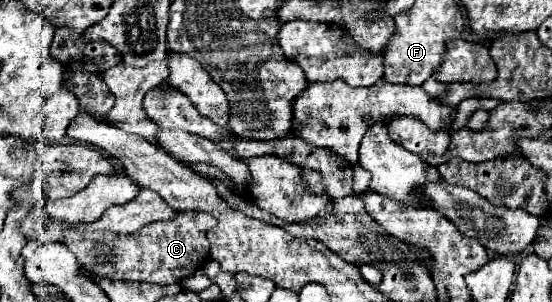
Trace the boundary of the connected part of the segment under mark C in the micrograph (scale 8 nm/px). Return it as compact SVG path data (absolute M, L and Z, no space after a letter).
M182 211L170 221L157 221L145 225L134 235L112 235L106 231L94 233L64 233L66 247L76 255L78 263L94 271L100 277L120 279L120 281L136 281L136 283L158 283L172 285L194 273L204 265L210 253L210 241L206 239L206 231L216 225L212 215L200 211Z

